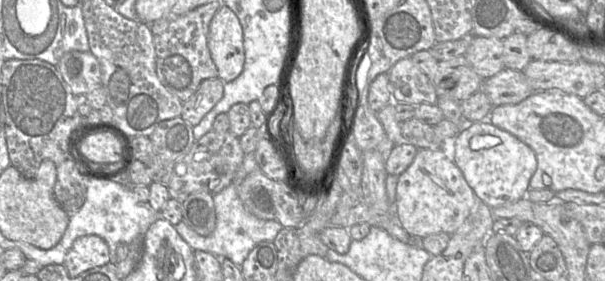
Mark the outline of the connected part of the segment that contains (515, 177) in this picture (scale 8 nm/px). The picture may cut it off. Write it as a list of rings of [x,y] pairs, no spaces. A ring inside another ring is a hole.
[[[489,116],[479,122],[466,124],[457,134],[454,163],[462,172],[475,195],[491,209],[512,204],[526,197],[530,179],[537,169],[535,152],[514,135],[489,123]]]

